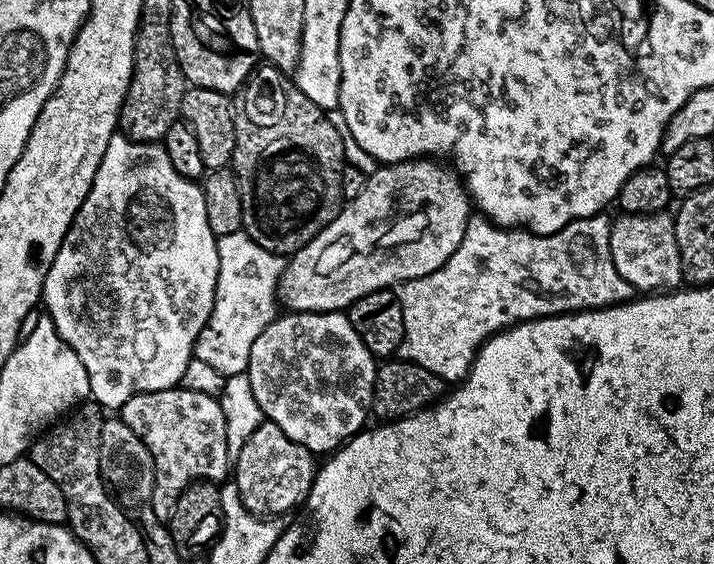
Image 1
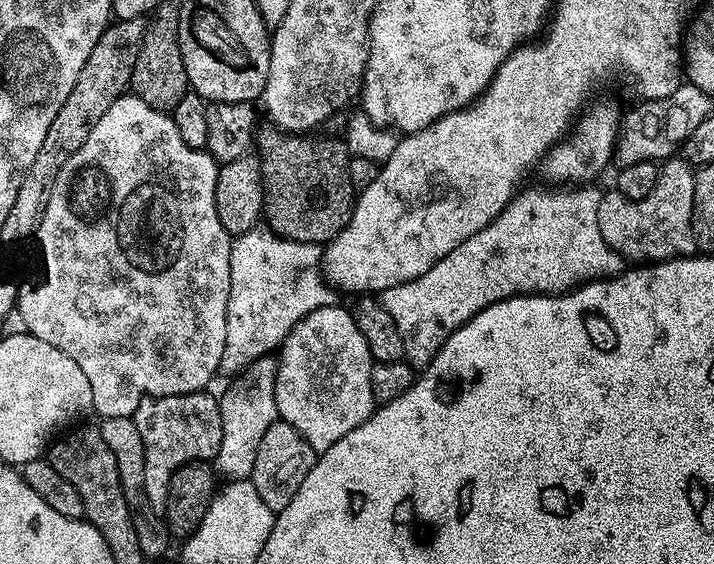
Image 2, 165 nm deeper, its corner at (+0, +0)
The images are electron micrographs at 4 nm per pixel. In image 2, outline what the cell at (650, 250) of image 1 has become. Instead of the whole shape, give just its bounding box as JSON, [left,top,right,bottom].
[598,158,697,262]

